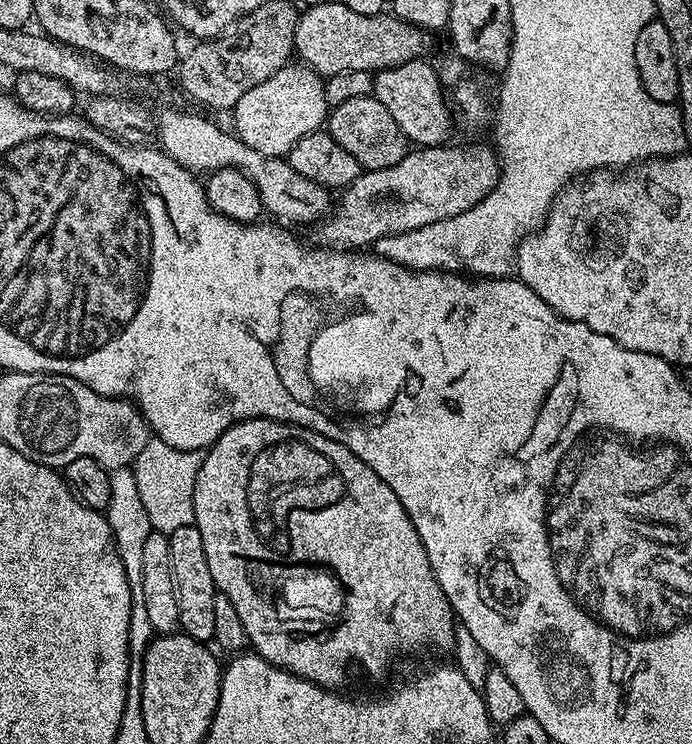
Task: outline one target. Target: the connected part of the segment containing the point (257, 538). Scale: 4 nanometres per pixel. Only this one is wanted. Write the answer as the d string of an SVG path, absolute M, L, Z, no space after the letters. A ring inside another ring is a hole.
M243 420L230 426L204 452L204 461L198 470L198 482L194 482L194 518L198 534L202 534L202 547L206 549L206 562L210 566L210 578L214 578L219 595L230 598L234 610L242 626L246 626L249 645L255 655L263 658L268 664L278 666L290 674L300 676L319 688L329 690L345 690L352 684L356 672L360 676L369 676L372 680L380 680L388 672L388 663L395 658L396 652L412 652L416 644L433 644L436 648L448 648L456 640L458 621L453 613L446 594L442 594L442 586L438 586L438 578L430 570L430 558L426 558L426 546L422 546L422 538L418 538L418 530L414 530L414 522L406 514L402 502L398 502L398 494L353 454L345 444L326 438L309 428L301 428L299 424L286 424L283 420ZM304 564L312 572L321 572L333 580L333 608L324 608L321 612L308 612L304 605L304 592L296 588L304 580Z

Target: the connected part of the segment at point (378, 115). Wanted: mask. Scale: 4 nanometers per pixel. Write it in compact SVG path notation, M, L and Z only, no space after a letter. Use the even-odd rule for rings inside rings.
M373 95L347 99L341 105L329 111L326 130L347 150L364 170L382 170L386 166L394 166L402 162L402 158L410 151L410 141L398 130L398 122L394 122L386 111L386 106L378 102Z

